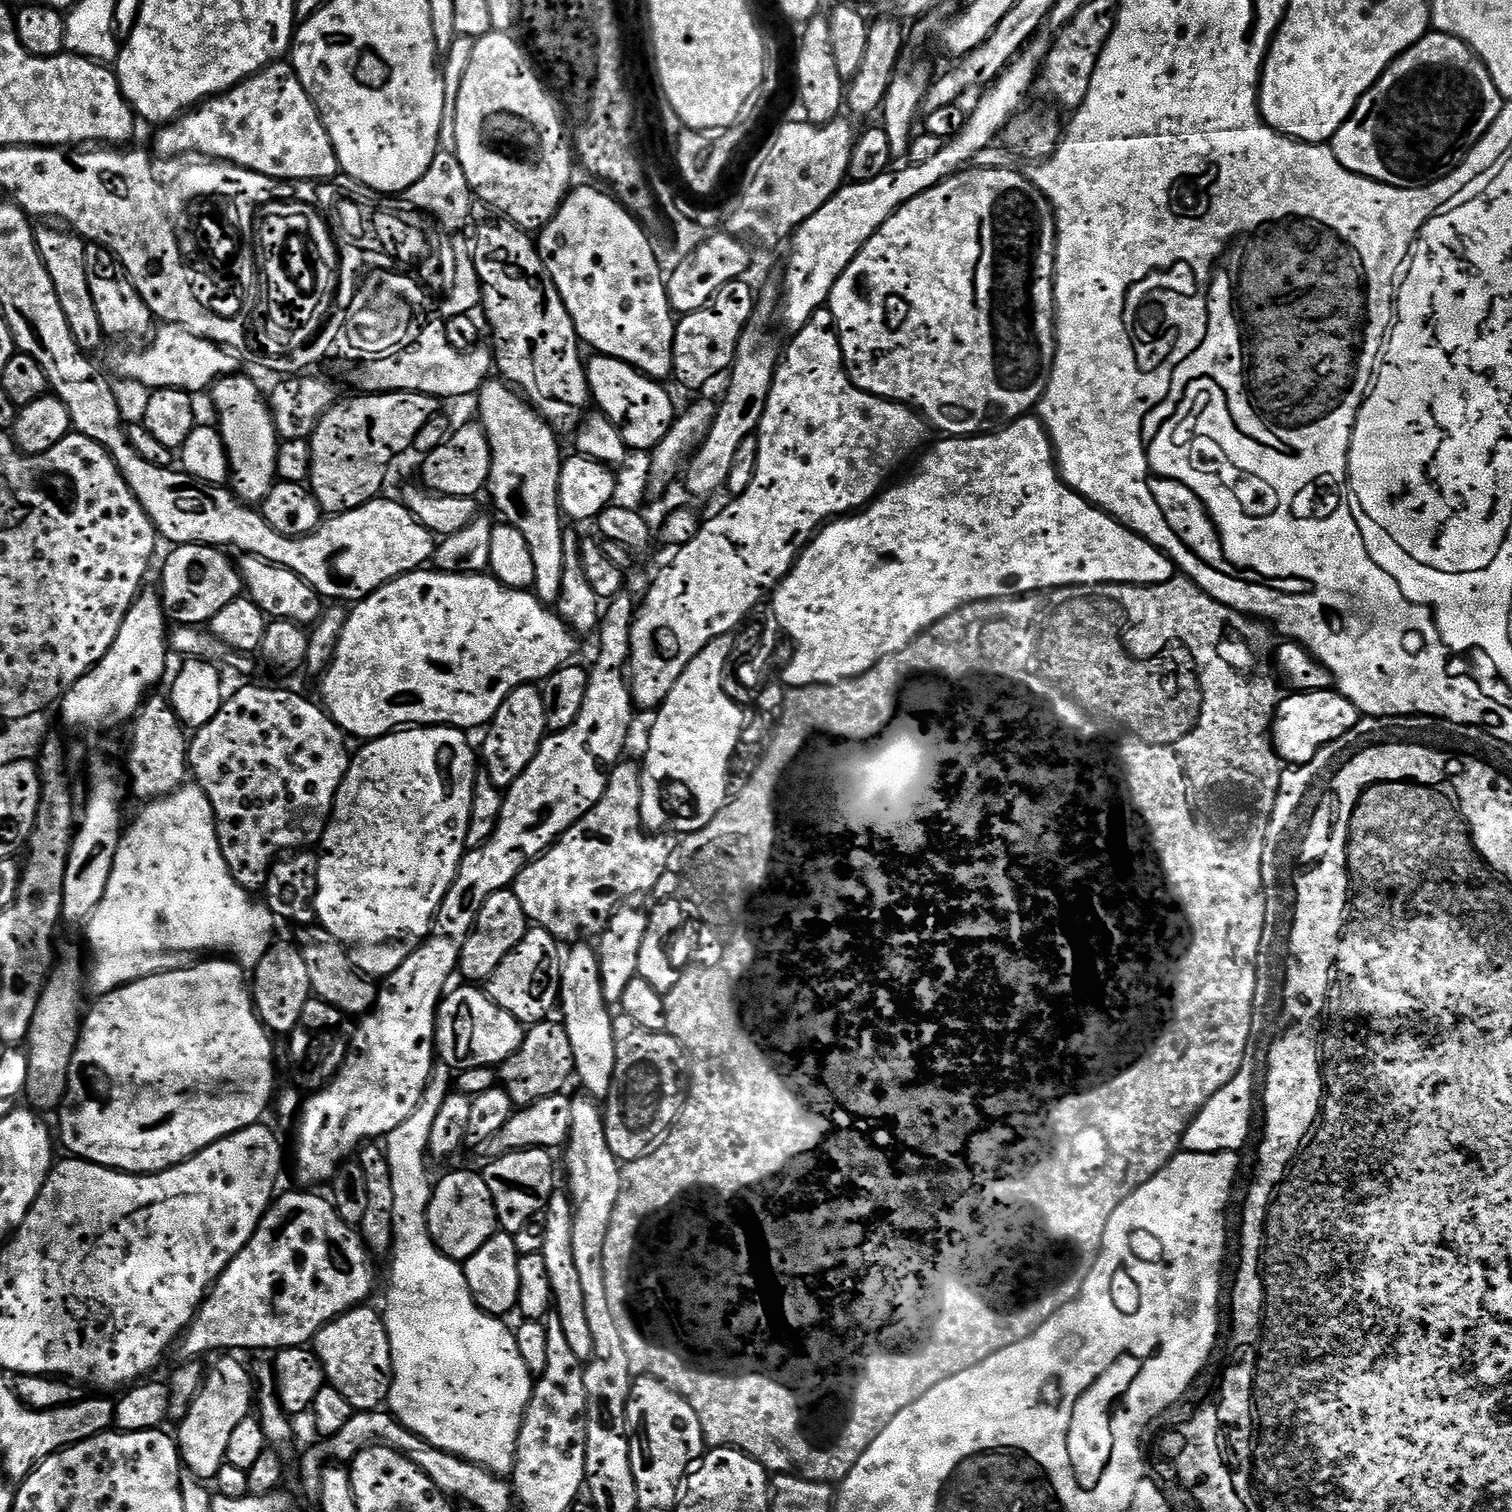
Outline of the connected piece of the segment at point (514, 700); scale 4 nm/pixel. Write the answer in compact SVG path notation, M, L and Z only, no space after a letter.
M536 684L518 686L508 695L506 702L498 706L498 714L494 714L492 723L487 725L483 733L485 736L482 764L496 788L507 790L520 777L522 770L530 766L534 754L538 754L547 732L543 691Z

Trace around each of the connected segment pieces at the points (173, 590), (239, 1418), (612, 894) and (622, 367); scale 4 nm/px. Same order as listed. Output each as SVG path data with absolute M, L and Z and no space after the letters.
M178 544L171 549L172 553L164 560L164 573L160 576L160 585L158 591L160 599L164 601L164 614L169 621L176 626L204 626L214 618L214 614L218 614L218 610L222 610L222 606L230 606L230 602L234 602L245 591L244 579L240 576L239 567L231 560L227 551L219 548L213 548L211 544Z
M224 1354L219 1357L213 1368L207 1369L204 1385L198 1390L194 1402L188 1407L186 1418L179 1421L174 1439L180 1449L180 1458L183 1467L192 1472L199 1480L205 1482L215 1481L218 1470L226 1463L226 1445L230 1442L230 1434L250 1415L254 1408L254 1381L252 1373L240 1360L235 1360L235 1355Z
M621 762L612 771L608 779L606 794L584 815L577 824L570 826L560 835L560 839L547 848L536 860L523 868L516 875L516 880L510 885L511 892L522 902L522 910L528 915L529 921L537 928L545 928L557 942L576 942L584 938L598 938L606 930L610 918L617 908L625 903L627 896L636 892L636 884L628 880L624 872L620 872L612 880L612 872L608 868L656 868L664 870L672 860L672 851L677 851L678 844L672 841L668 834L647 836L644 833L645 817L640 815L642 806L642 790L640 789L641 769L635 764Z
M599 354L587 360L586 371L588 390L595 407L616 427L618 434L622 434L622 442L626 442L628 449L633 453L648 454L657 448L678 415L678 408L672 405L672 396L664 389L665 385L618 358Z

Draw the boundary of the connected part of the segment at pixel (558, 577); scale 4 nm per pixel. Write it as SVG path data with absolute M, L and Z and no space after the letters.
M503 379L485 380L478 393L479 400L478 423L488 436L492 455L487 495L492 495L493 506L504 515L501 517L522 530L522 538L530 546L534 557L534 595L544 604L555 605L562 590L562 542L566 531L558 494L562 463L560 444L556 441L558 433Z

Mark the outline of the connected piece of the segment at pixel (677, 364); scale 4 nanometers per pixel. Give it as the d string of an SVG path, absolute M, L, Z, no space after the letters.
M741 278L726 282L706 306L679 317L672 343L672 376L682 387L696 392L706 387L715 376L723 377L736 363L738 342L744 327L752 320L752 309L756 307L757 293L754 288L752 292L746 281Z

